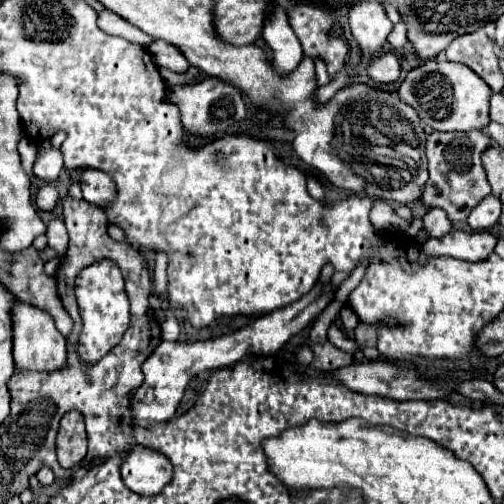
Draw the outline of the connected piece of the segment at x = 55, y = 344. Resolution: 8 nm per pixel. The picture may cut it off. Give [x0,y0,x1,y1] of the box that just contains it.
[10,301,66,371]

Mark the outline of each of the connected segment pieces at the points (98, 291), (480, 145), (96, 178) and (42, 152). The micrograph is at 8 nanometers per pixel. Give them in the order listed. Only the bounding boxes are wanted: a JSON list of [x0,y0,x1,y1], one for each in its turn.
[[76,259,130,365],[422,131,490,223],[80,169,116,209],[32,139,62,183]]

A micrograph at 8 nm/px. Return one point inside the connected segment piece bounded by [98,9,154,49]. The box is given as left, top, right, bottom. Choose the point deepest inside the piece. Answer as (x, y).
(107, 21)

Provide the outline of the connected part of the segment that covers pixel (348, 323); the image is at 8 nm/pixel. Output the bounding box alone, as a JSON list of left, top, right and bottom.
[340,308,358,330]

